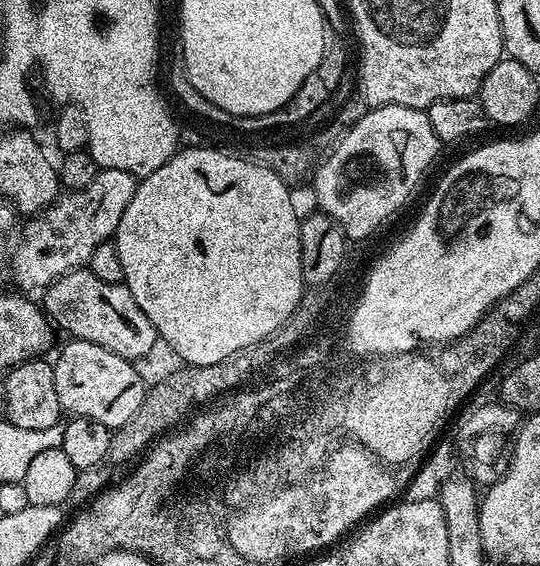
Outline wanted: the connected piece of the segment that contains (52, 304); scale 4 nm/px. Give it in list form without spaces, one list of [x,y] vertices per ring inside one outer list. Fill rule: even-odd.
[[[88,267],[76,268],[51,282],[44,289],[44,311],[50,321],[58,329],[61,328],[75,340],[95,342],[95,346],[103,346],[103,350],[111,350],[111,354],[119,354],[125,360],[141,362],[141,359],[159,344],[155,326],[139,310],[139,302],[131,298],[131,290],[124,283],[112,284],[95,278]]]

